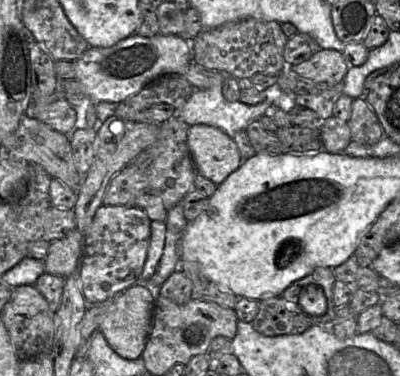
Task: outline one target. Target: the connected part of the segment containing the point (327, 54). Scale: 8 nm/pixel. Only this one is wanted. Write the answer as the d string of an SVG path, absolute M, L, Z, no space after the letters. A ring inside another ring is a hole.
M320 48L310 59L288 67L312 81L338 84L343 81L350 66L342 52Z

